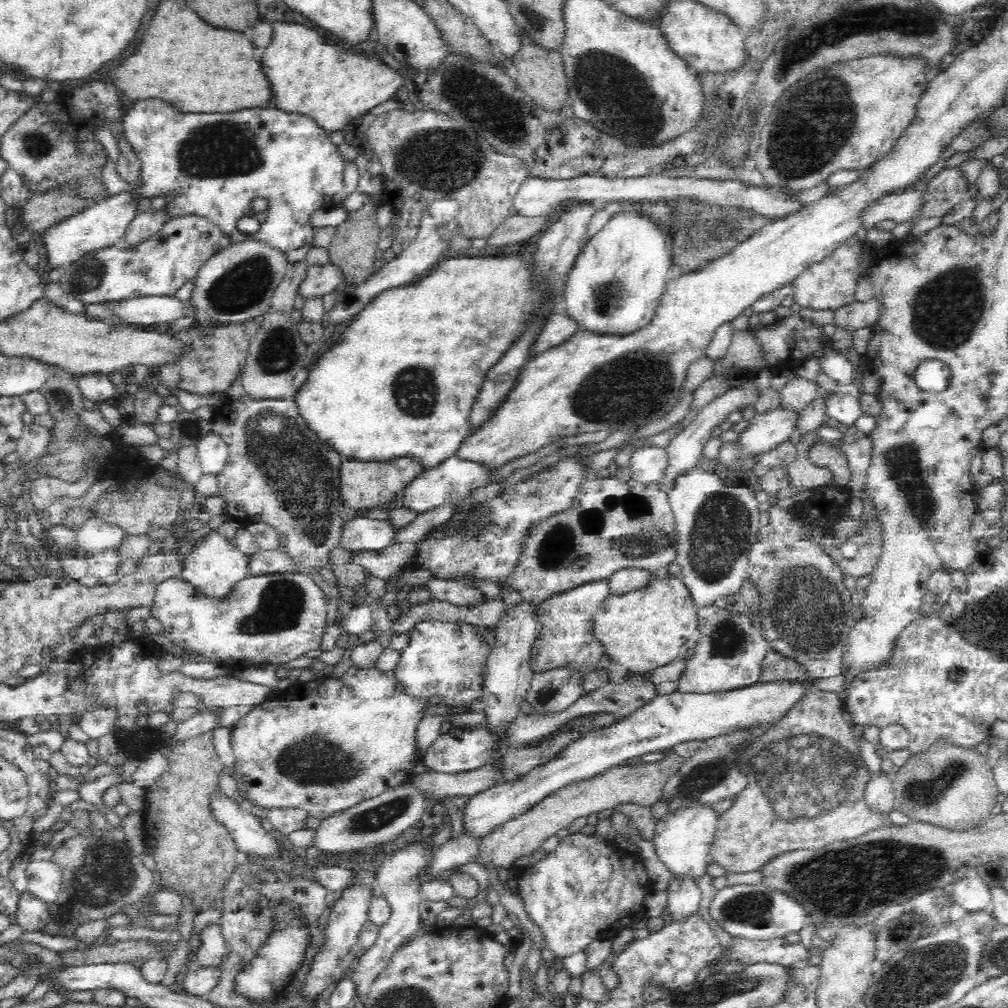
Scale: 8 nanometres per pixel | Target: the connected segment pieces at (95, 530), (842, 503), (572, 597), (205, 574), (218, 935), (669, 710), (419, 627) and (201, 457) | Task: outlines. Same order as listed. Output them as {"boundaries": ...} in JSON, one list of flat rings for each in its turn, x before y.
{"boundaries":[[[90,518,80,529,78,536,78,551,76,553,87,555,103,548,120,548,130,534,114,524,107,524]],[[820,486,814,489,812,498,801,503,801,517,792,515,793,508,784,509,773,503,769,508,769,526,761,528,757,542,748,551,748,578,757,584,762,594,762,617,759,622,770,650,798,661,806,669,807,675,816,680,844,675,842,658,846,638,856,622,857,615,852,610,852,592,843,585,843,573,823,551,822,546,806,541,804,534,808,528,816,526,821,528,821,531,830,533,832,522,836,522,835,518,845,512,849,498,845,486]],[[604,579,550,595,536,604,541,629,531,648,530,668,533,674,546,673,562,665,570,665,588,674,598,666,605,652,602,641,594,635,593,618,608,595,607,579]],[[212,530,197,542,192,552,184,558,184,568,178,577,191,584,202,596,220,602,236,588,240,580,247,577,248,564,248,557,238,552,232,541,222,537,216,530]],[[221,924,206,928,200,934,201,946,198,956,195,956,194,967,220,966,229,956,224,936,221,932]],[[772,682,754,684,730,692,710,694,681,693,657,695,649,703,637,708,622,720,596,731,589,730,570,741,552,760,539,764,516,780,494,785,466,799,462,810,464,831,486,836,494,828,526,814,542,799,568,786,600,776,610,768,623,766,624,762,642,758,650,752,664,752,676,744,714,738,752,723,762,723,783,717,787,710,804,696,808,688,798,683]],[[424,621,418,622,408,634,408,646,401,651,400,660,394,668,406,692,428,699,439,696,444,706,467,708,465,712,480,708,485,675,483,660,490,652,480,633,480,626,464,622]],[[212,432,197,442,197,460,203,474,216,476,226,467,229,449,219,435]]]}

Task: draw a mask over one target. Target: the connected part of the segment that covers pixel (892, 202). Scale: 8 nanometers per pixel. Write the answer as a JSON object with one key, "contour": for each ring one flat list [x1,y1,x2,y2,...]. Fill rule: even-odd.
{"contour":[[918,181,915,186,898,192,884,194,871,205,866,205,858,214,859,224,866,228,873,228,882,220,903,223,908,220,917,220,918,209,921,205,922,192,926,188,926,182]]}

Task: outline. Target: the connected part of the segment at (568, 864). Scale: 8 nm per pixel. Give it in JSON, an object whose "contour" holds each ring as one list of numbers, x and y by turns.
{"contour":[[578,832,570,833,563,839,559,839,558,846,552,852,547,853,540,862,536,862,536,864,532,864,532,866,521,868,518,890,520,890,520,896,522,896,524,909,526,913,528,913,528,917,539,927,544,937,546,949,554,952,554,955,564,958,572,956,572,954,577,954,578,952,583,952,594,940,613,938,621,930,624,930,624,928,631,927,634,922,646,917,644,900,652,891,652,881,648,877,648,874,646,874,646,866,644,866,643,861,636,855,623,850,616,843,609,840,604,840,598,836,584,835]]}

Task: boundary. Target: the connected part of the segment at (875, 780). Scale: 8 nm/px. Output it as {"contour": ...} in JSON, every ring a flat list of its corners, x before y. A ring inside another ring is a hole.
{"contour":[[881,770,870,773,864,785,863,802,876,813,894,810,895,796,892,792,891,776]]}

